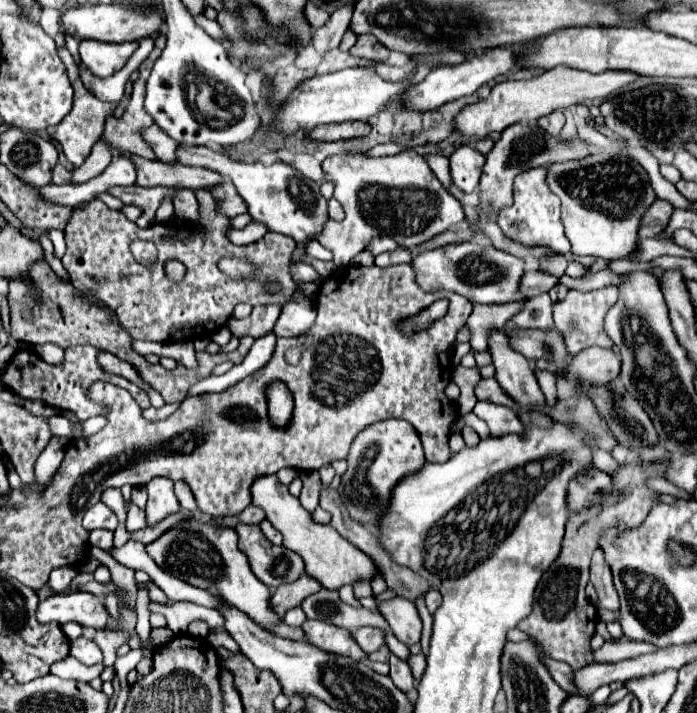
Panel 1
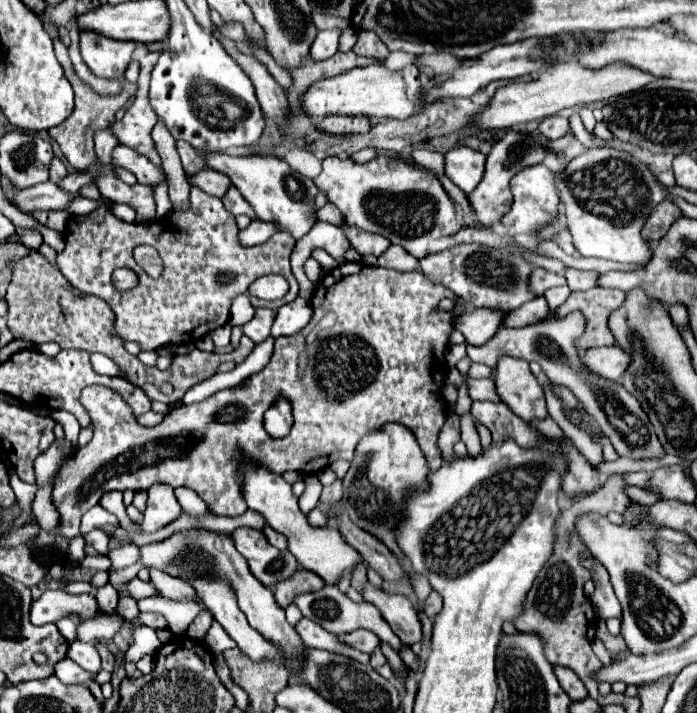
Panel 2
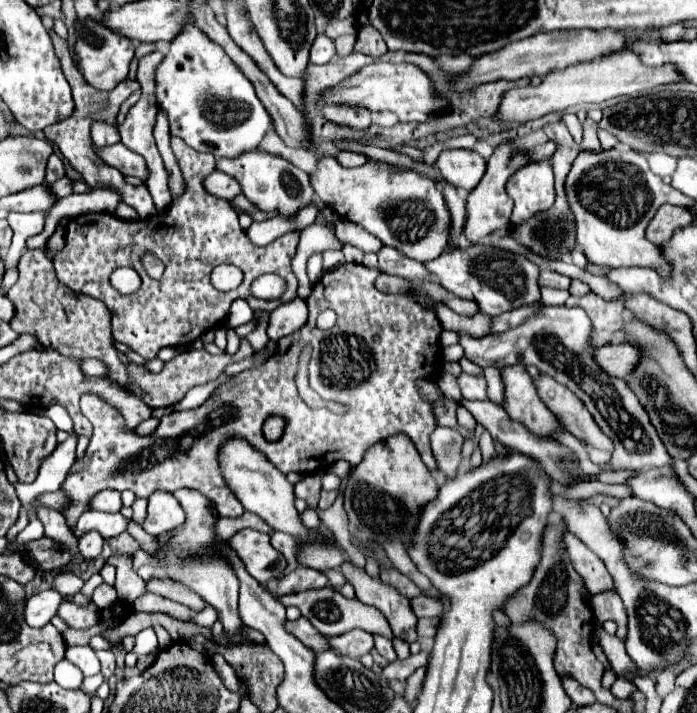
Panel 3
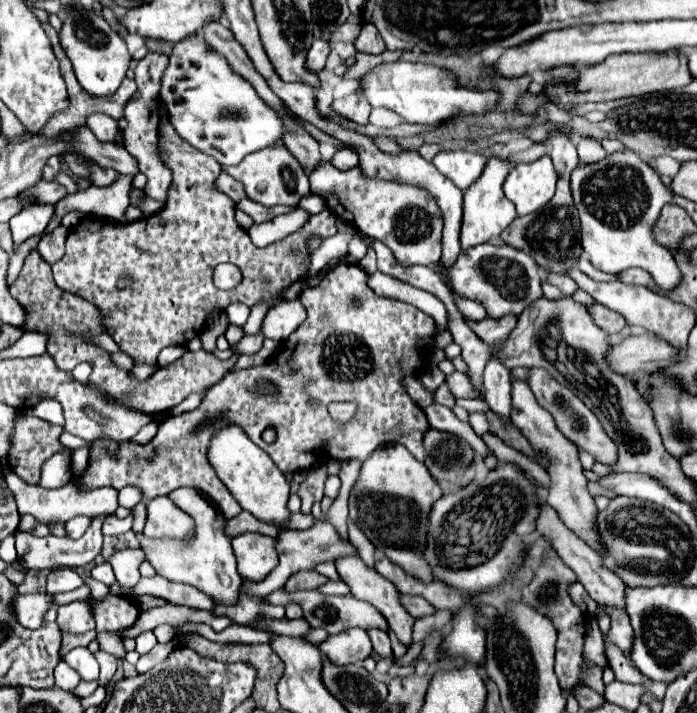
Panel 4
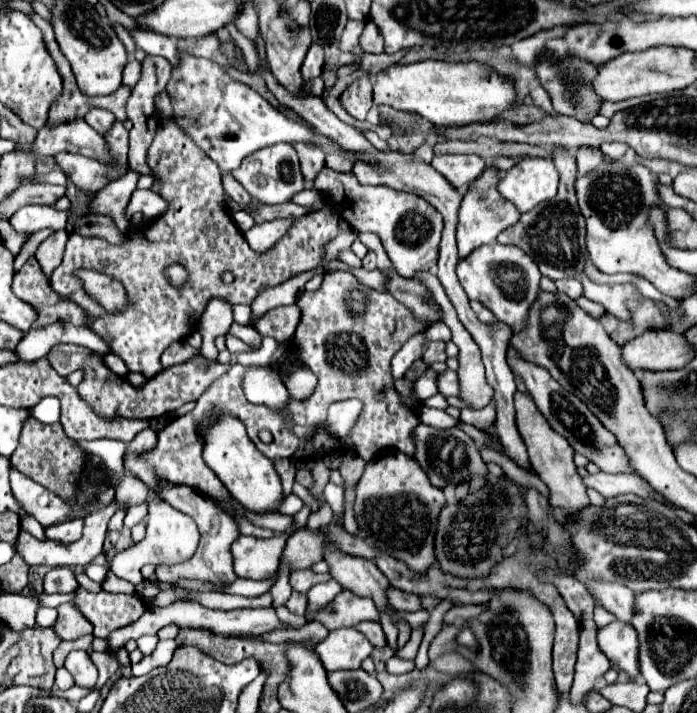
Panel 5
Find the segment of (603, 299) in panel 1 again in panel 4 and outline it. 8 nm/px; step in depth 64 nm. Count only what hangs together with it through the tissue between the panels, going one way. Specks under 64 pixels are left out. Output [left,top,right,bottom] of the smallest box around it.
[588,302,626,334]

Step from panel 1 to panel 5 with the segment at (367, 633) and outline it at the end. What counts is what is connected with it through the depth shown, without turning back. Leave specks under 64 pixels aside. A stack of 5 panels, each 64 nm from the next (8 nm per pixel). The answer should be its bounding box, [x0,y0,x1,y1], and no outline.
[314,628,374,670]

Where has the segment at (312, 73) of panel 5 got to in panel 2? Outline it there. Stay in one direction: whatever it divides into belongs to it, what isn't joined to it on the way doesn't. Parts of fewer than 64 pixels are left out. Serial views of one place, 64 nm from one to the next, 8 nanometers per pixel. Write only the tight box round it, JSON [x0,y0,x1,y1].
[310,28,342,60]

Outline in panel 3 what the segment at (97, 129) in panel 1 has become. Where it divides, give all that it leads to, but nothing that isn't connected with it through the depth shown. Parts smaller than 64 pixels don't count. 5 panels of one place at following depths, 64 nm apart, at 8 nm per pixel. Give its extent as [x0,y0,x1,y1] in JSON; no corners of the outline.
[44,32,156,220]

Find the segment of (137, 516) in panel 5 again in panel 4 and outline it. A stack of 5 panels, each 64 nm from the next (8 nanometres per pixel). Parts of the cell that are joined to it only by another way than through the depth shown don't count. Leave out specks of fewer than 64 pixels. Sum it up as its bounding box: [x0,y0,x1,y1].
[104,514,132,536]

